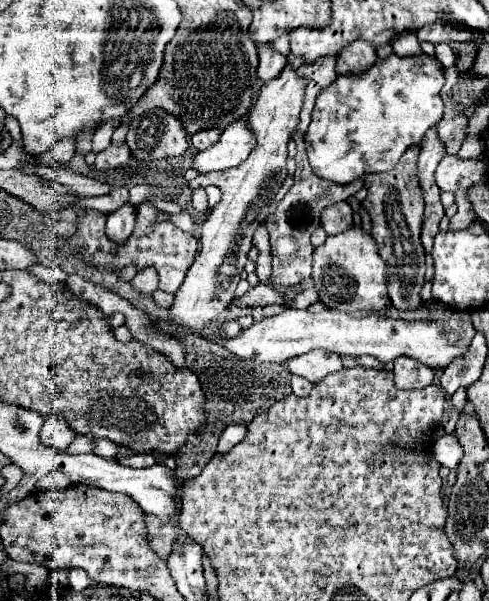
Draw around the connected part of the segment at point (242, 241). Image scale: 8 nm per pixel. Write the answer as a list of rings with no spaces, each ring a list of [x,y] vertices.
[[[284,67],[278,77],[266,81],[248,117],[248,123],[258,139],[258,145],[254,147],[250,157],[238,167],[224,169],[218,173],[204,173],[198,177],[200,183],[220,187],[222,201],[210,211],[208,221],[202,225],[200,253],[196,255],[192,267],[186,273],[184,283],[174,295],[174,305],[170,307],[170,315],[178,325],[190,329],[202,329],[234,301],[234,291],[244,271],[244,265],[248,261],[246,255],[252,247],[252,235],[256,227],[264,223],[264,219],[268,217],[270,203],[288,175],[286,145],[298,125],[304,87],[306,87],[306,79],[300,77],[292,67]]]

